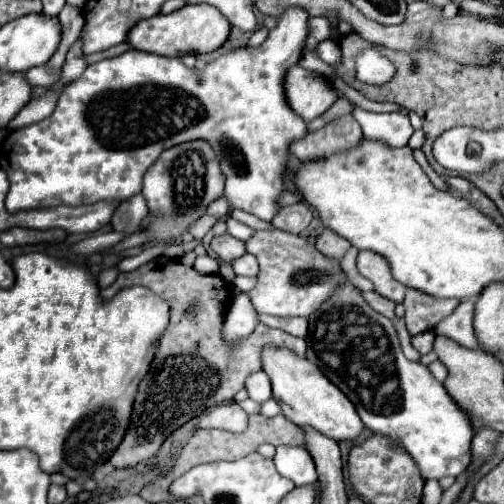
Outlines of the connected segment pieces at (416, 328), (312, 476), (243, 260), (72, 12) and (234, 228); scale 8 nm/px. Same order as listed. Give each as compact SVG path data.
M407 289L405 295L405 323L411 335L431 331L439 321L443 321L447 315L453 313L453 309L461 303L461 299L437 299L433 295L427 295L419 289Z
M277 447L275 467L279 475L291 479L295 485L317 483L317 471L303 447Z
M245 253L243 257L235 259L231 265L233 265L235 275L257 275L257 273L259 273L257 259L255 259L251 253Z
M67 3L61 9L61 13L59 13L59 21L63 25L63 39L61 39L61 45L59 45L57 53L49 61L51 67L61 67L63 61L65 61L65 53L69 51L69 47L73 45L73 41L79 39L81 29L83 29L83 9L73 7L73 5Z
M229 217L229 229L227 229L227 233L233 235L233 237L237 237L237 239L241 239L241 241L247 241L249 237L253 237L255 231L251 227L247 227L247 225L243 225L243 223L239 223L239 221L235 221L235 219Z

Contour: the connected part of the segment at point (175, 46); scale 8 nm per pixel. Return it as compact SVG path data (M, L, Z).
M199 3L199 5L185 5L169 15L155 15L151 19L143 19L129 31L127 43L131 43L139 51L147 51L155 55L183 57L183 55L211 53L219 49L227 41L229 31L231 25L219 9L207 3Z

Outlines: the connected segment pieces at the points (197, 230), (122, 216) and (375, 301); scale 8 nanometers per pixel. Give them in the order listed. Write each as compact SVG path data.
M203 215L203 217L189 229L189 233L191 233L195 239L203 239L203 235L215 225L215 221L219 221L219 219L209 217L209 215Z
M135 195L119 203L109 225L113 231L119 231L119 233L137 233L145 217L147 217L147 203L143 201L141 195Z
M367 291L367 293L363 293L363 297L375 311L379 311L381 315L387 315L389 319L395 319L395 303L391 299L387 299L375 291Z

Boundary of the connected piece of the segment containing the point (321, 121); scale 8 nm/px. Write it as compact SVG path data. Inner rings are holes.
M341 97L341 99L339 99L333 107L329 107L321 117L313 119L313 121L309 123L309 129L315 131L315 129L319 129L319 127L325 127L329 121L339 119L339 117L343 117L343 115L349 115L351 111L353 111L353 103L351 103L347 97Z

